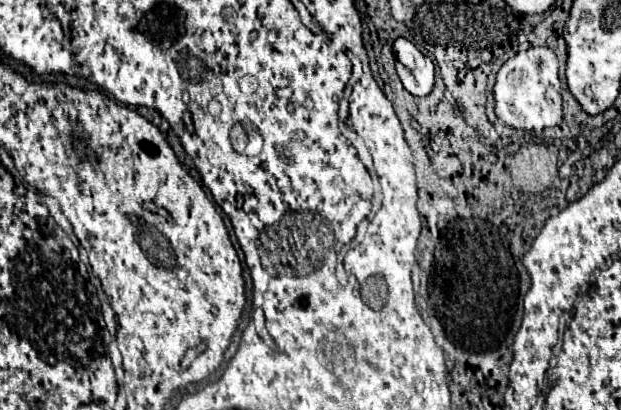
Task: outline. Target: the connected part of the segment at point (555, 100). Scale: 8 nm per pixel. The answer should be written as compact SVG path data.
M529 48L509 58L497 72L495 86L497 118L517 130L543 130L561 122L561 86L558 59L549 48Z

